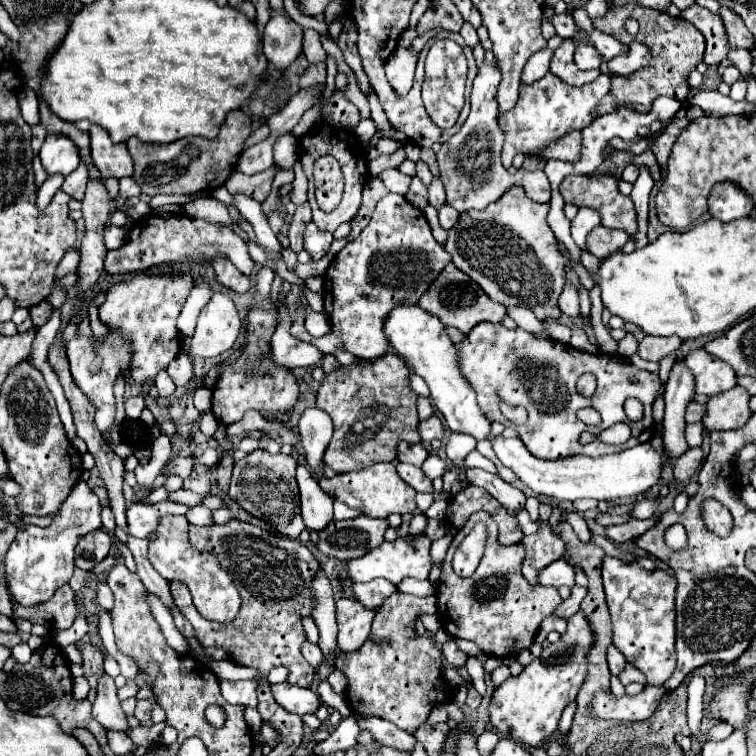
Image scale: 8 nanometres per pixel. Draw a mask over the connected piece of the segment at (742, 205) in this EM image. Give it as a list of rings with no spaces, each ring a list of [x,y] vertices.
[[[721,183],[711,193],[709,213],[721,221],[743,219],[753,213],[753,201],[749,201],[749,197],[745,197],[745,193],[741,193],[735,185]]]

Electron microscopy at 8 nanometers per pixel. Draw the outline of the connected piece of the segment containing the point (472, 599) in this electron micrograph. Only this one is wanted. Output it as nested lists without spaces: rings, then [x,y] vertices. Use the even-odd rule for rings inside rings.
[[[475,513],[471,515],[471,519],[467,521],[467,525],[455,535],[453,543],[449,545],[447,557],[443,561],[443,571],[441,571],[441,579],[437,583],[437,605],[439,605],[439,621],[443,625],[443,629],[453,635],[453,637],[461,637],[461,639],[469,639],[473,643],[477,643],[485,655],[491,657],[509,657],[513,651],[521,651],[527,649],[533,641],[535,641],[535,633],[539,629],[539,623],[549,617],[553,613],[553,609],[561,603],[561,597],[557,593],[555,587],[543,587],[543,585],[531,585],[525,577],[521,577],[521,571],[517,569],[517,565],[521,565],[521,557],[525,557],[525,549],[521,543],[513,545],[513,547],[503,547],[497,543],[497,525],[495,521],[487,515],[487,513]],[[477,523],[485,523],[487,527],[487,543],[485,543],[485,553],[481,557],[481,563],[477,567],[477,571],[473,573],[473,577],[461,579],[455,575],[455,571],[451,569],[451,555],[455,551],[455,547],[459,545],[459,541],[463,541],[463,537],[469,533],[469,529]]]

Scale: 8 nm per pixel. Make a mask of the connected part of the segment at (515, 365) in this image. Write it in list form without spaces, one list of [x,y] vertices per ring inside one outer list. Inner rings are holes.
[[[479,323],[475,325],[461,343],[455,343],[457,349],[457,363],[467,379],[467,383],[477,393],[477,403],[483,415],[495,423],[503,423],[505,427],[513,427],[519,439],[525,443],[527,451],[539,459],[561,459],[569,455],[589,455],[601,457],[609,453],[619,453],[623,449],[635,447],[637,443],[645,443],[655,433],[655,423],[651,417],[651,403],[659,393],[659,377],[653,377],[649,371],[641,371],[635,365],[625,365],[615,357],[607,355],[589,355],[573,349],[571,345],[527,333],[521,327],[508,329],[499,323]],[[591,373],[597,379],[597,389],[591,397],[585,397],[577,391],[577,381],[581,375]],[[629,397],[637,397],[643,407],[645,415],[641,421],[633,423],[627,419],[623,411],[623,403]],[[499,403],[507,405],[523,405],[529,413],[525,425],[513,425],[503,417],[499,411]],[[583,407],[595,409],[603,423],[599,427],[587,427],[577,419],[577,411]],[[617,421],[625,421],[631,427],[631,437],[623,445],[605,445],[601,441],[593,441],[585,447],[579,445],[579,435],[583,431],[593,431],[595,435]]]

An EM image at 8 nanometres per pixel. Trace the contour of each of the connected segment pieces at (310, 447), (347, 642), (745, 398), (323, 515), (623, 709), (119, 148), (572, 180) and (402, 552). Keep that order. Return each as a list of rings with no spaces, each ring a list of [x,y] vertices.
[[[309,407],[301,413],[299,419],[299,435],[301,443],[305,447],[305,457],[307,463],[323,473],[323,453],[331,441],[333,435],[333,421],[331,417],[319,409],[319,407]]]
[[[339,599],[337,601],[337,647],[341,651],[357,651],[369,631],[371,631],[371,621],[375,613],[359,605],[355,599]]]
[[[735,385],[729,391],[709,397],[709,401],[705,405],[707,411],[703,417],[705,429],[707,431],[739,429],[751,417],[747,403],[749,403],[749,393],[739,385]]]
[[[297,465],[297,485],[305,527],[315,531],[325,529],[325,525],[333,521],[333,499],[325,491],[321,491],[305,465]]]
[[[645,687],[635,697],[627,697],[627,695],[615,697],[611,693],[601,691],[593,699],[593,713],[601,719],[643,721],[657,711],[663,695],[665,695],[663,687]]]
[[[91,125],[89,137],[91,137],[91,159],[103,179],[109,177],[121,179],[133,175],[133,161],[129,157],[125,143],[117,145],[111,143],[109,133],[97,125]]]
[[[569,175],[561,183],[561,195],[565,203],[573,203],[577,207],[591,207],[599,211],[601,225],[609,229],[623,229],[631,237],[637,233],[637,211],[631,197],[625,197],[617,189],[617,179],[613,175]]]
[[[423,535],[423,539],[417,537],[417,543],[415,545],[407,545],[401,539],[397,539],[395,543],[383,541],[377,549],[369,551],[367,555],[363,555],[359,559],[351,559],[347,563],[347,573],[353,579],[353,583],[357,583],[357,581],[371,581],[371,579],[377,579],[377,577],[383,577],[383,579],[391,581],[393,585],[397,585],[403,577],[427,579],[429,577],[429,571],[431,571],[429,547],[431,547],[431,541],[425,535]]]

